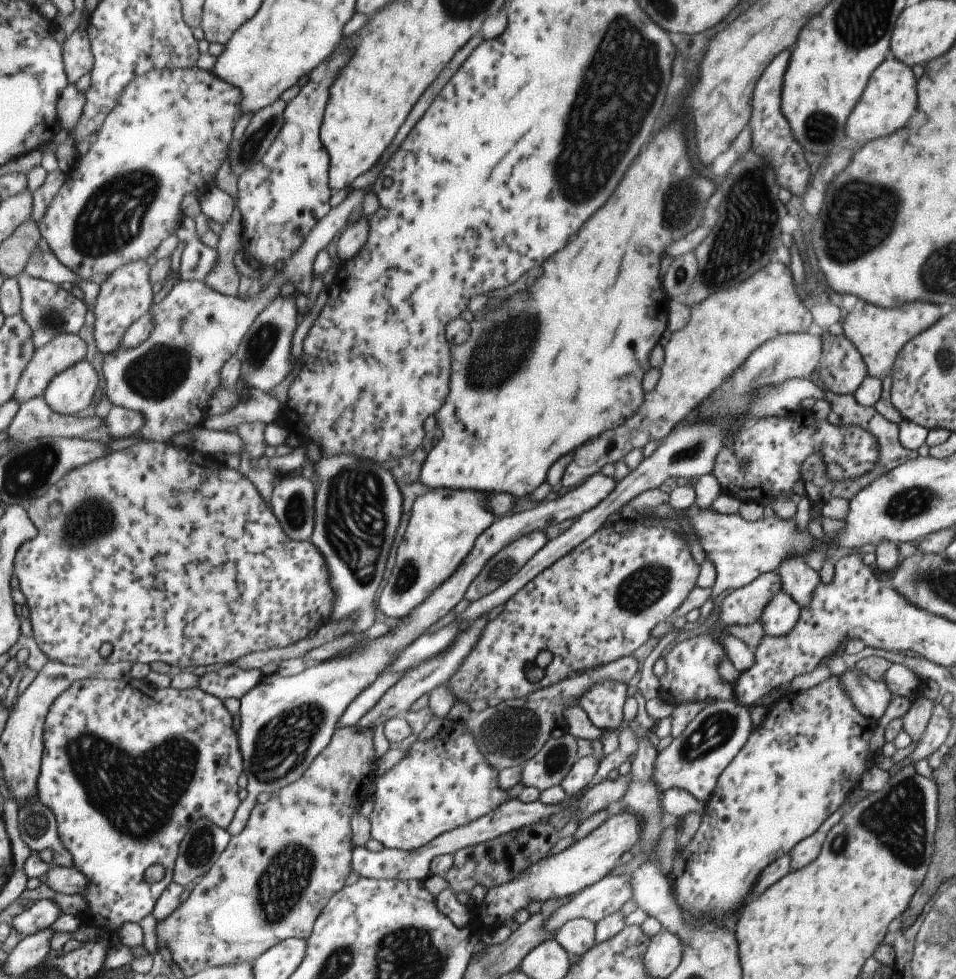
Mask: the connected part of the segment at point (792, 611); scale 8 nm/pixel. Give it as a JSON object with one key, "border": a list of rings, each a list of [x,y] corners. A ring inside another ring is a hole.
{"border":[[[778,591],[771,601],[766,603],[760,621],[765,634],[785,637],[798,622],[801,606],[786,591]]]}

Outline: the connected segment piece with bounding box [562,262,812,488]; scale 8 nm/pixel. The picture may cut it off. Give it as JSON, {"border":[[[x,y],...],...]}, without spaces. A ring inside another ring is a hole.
{"border":[[[770,262],[768,266],[756,271],[744,282],[726,290],[714,291],[706,300],[691,307],[688,324],[680,330],[675,330],[668,343],[663,346],[664,362],[657,370],[655,387],[645,393],[642,406],[620,426],[607,430],[599,434],[592,442],[584,444],[574,456],[574,462],[568,464],[564,478],[562,478],[562,486],[568,486],[568,488],[578,486],[589,476],[600,472],[606,464],[615,464],[623,459],[633,448],[644,447],[652,439],[667,437],[678,423],[684,421],[700,404],[712,396],[734,369],[743,365],[753,350],[778,335],[806,333],[810,324],[812,324],[810,306],[800,299],[790,266],[782,262]]]}

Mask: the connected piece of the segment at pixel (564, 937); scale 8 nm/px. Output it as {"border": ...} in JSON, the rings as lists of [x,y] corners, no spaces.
{"border":[[[582,917],[570,919],[555,932],[554,938],[574,962],[575,957],[582,956],[595,944],[595,923]]]}

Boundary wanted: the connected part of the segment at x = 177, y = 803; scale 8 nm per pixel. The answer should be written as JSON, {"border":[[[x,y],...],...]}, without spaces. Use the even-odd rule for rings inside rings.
{"border":[[[129,676],[116,680],[88,677],[73,682],[62,694],[59,694],[50,705],[44,721],[43,753],[37,780],[37,798],[54,813],[61,843],[73,856],[74,867],[87,876],[87,889],[80,895],[88,901],[89,908],[85,914],[77,917],[79,922],[102,927],[105,932],[117,933],[118,927],[124,922],[139,923],[147,914],[152,913],[156,901],[173,881],[173,868],[179,846],[193,822],[202,817],[211,820],[224,830],[229,827],[241,803],[238,797],[240,788],[236,782],[242,772],[243,758],[238,735],[232,725],[232,715],[220,698],[204,692],[199,686],[181,691],[172,686],[158,688],[146,679],[133,679]],[[153,864],[164,866],[165,874],[161,881],[151,884],[144,880],[144,871]]]}

